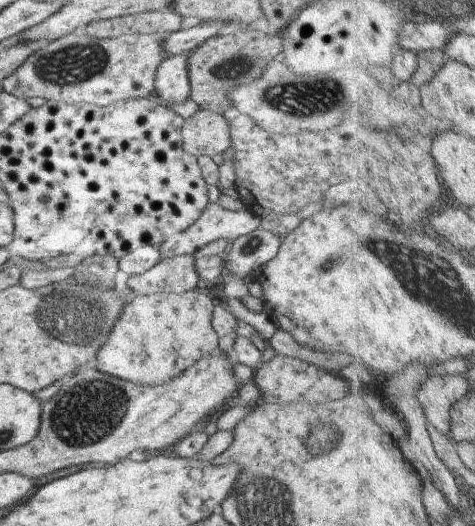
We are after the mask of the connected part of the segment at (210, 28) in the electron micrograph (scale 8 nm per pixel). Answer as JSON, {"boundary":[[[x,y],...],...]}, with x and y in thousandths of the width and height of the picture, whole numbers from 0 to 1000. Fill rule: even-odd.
{"boundary":[[[434,40],[394,57],[375,57],[345,68],[339,80],[341,114],[371,106],[392,105],[419,84],[455,67],[457,57],[476,44],[465,40]]]}

